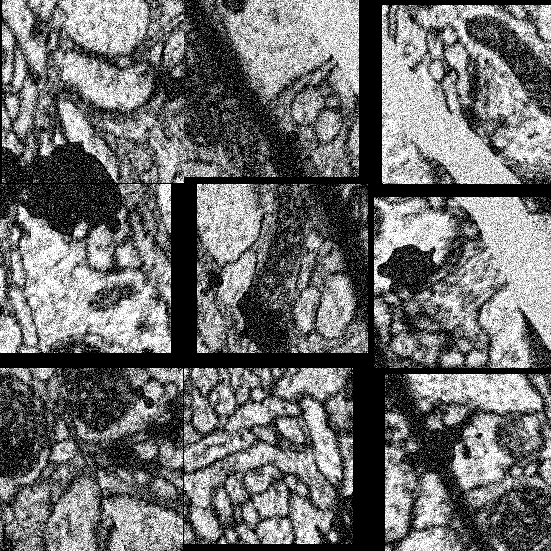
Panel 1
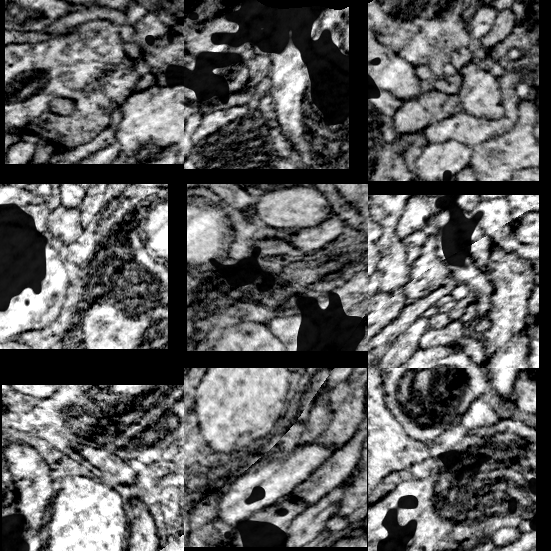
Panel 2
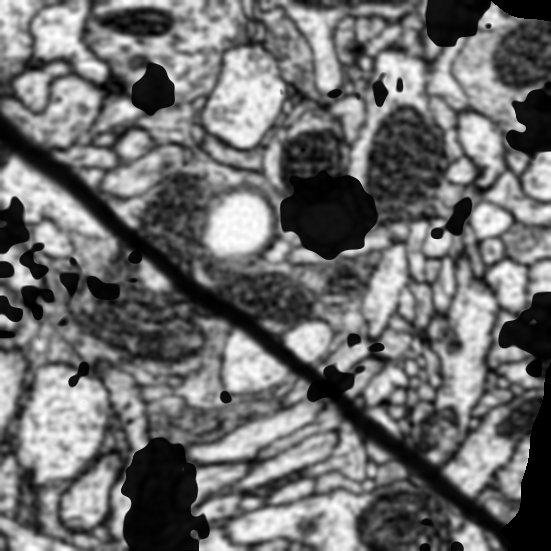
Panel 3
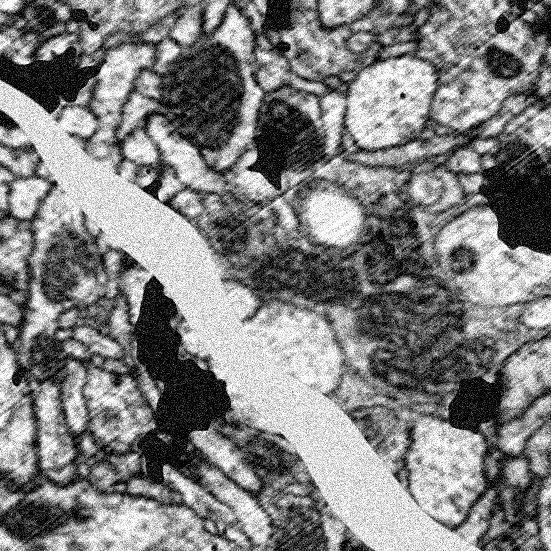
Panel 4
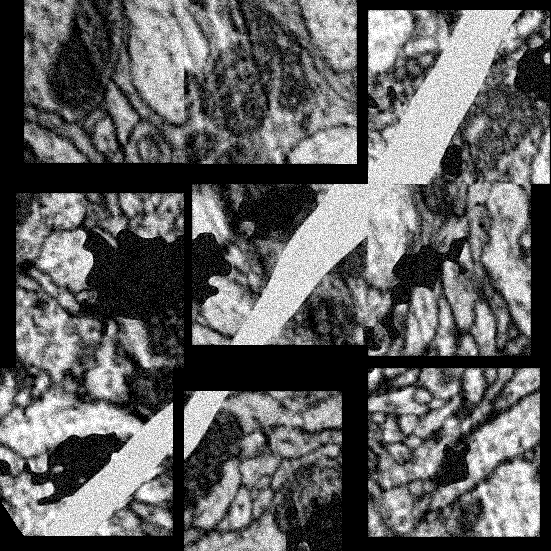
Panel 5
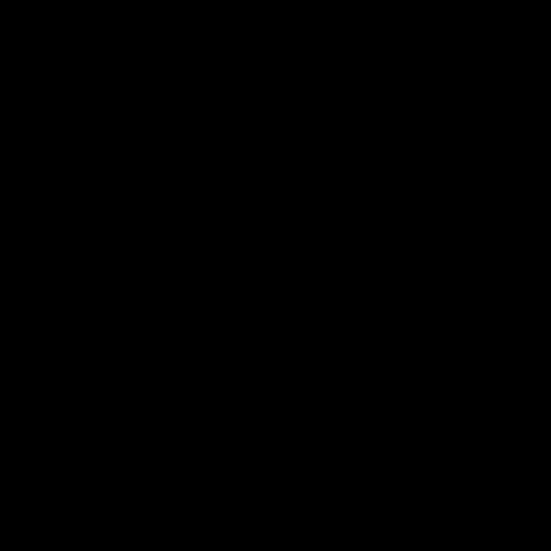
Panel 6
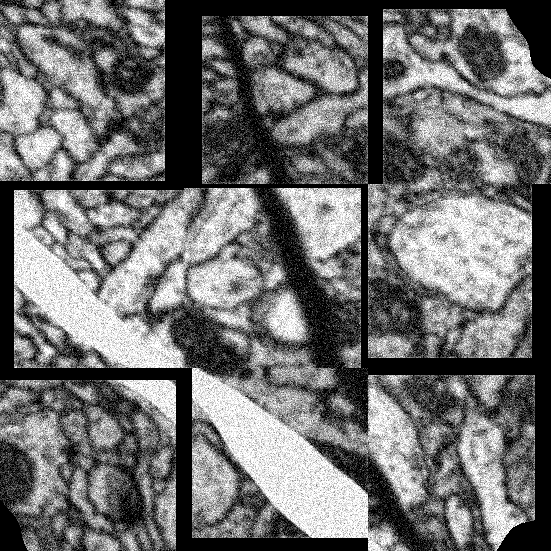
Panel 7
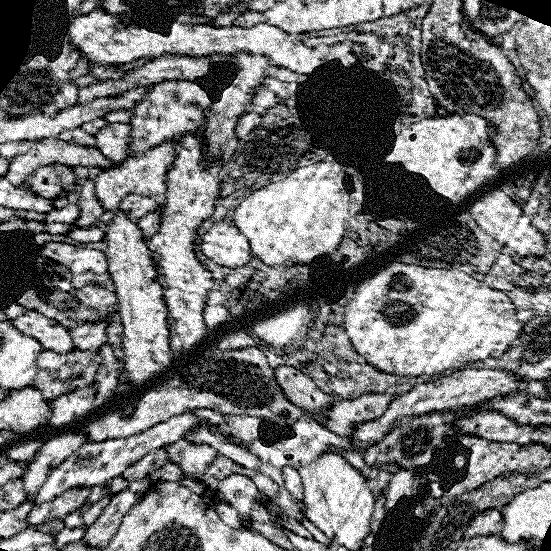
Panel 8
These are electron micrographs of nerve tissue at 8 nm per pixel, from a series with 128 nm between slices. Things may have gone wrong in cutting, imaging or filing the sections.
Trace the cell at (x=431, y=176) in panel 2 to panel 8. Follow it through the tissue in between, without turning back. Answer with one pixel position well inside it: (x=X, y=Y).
(x=15, y=363)

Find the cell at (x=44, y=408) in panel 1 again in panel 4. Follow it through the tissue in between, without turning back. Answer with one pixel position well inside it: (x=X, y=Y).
(x=91, y=535)

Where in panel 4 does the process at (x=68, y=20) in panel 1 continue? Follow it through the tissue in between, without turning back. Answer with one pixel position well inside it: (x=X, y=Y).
(x=445, y=469)

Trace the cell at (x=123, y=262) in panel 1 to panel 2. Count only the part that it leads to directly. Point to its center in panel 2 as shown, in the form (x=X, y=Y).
(x=337, y=398)

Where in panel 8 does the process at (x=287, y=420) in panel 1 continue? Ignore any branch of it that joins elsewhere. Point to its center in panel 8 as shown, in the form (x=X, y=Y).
(x=69, y=412)

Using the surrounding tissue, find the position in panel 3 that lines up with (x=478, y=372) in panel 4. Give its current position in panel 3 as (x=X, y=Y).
(x=80, y=307)

